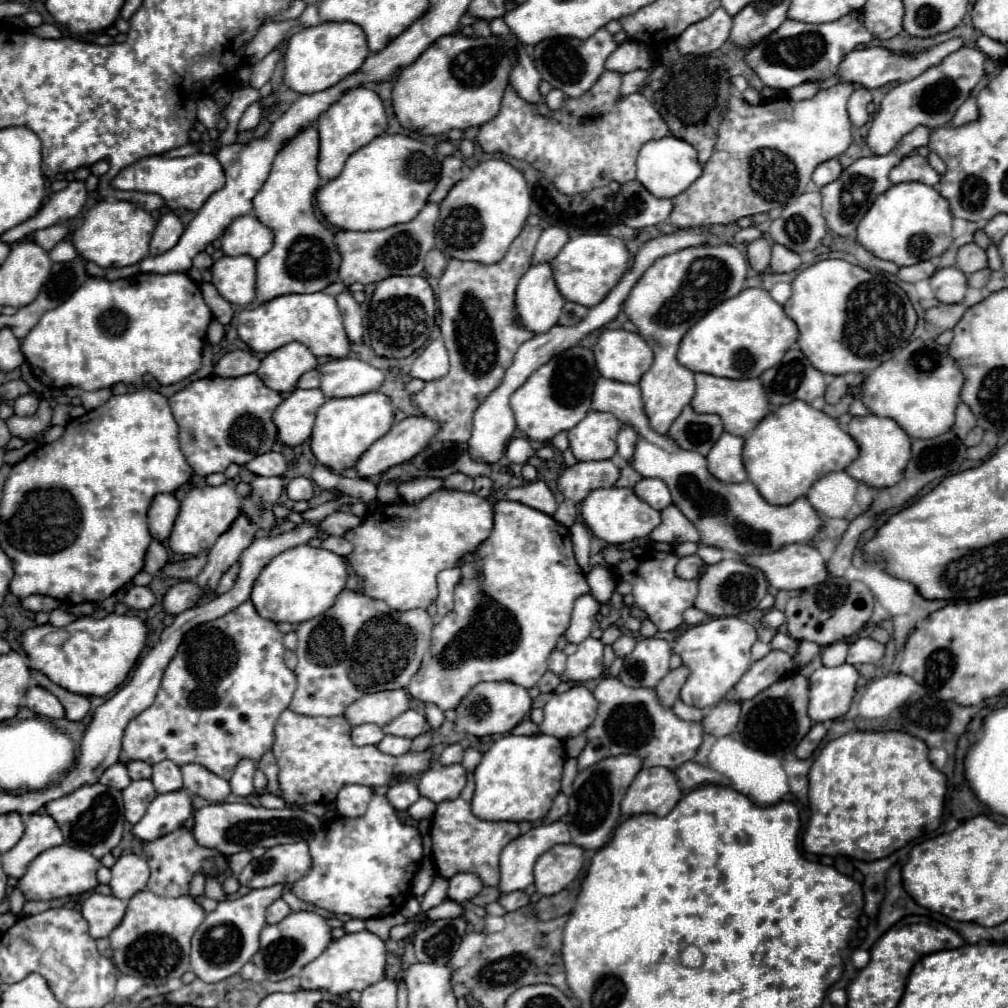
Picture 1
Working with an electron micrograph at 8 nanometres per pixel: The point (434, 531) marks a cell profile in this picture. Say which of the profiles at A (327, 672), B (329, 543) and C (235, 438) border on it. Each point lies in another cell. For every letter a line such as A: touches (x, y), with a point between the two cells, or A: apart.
A: touches (388, 605)
B: touches (350, 542)
C: apart

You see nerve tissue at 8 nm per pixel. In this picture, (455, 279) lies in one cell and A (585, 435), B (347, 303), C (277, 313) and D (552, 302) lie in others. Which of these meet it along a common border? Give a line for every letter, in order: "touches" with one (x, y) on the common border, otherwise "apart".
A: apart
B: apart
C: apart
D: touches (514, 305)

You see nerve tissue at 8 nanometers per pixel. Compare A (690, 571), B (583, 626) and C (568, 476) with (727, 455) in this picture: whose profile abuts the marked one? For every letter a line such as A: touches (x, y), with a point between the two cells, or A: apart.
A: apart
B: apart
C: apart

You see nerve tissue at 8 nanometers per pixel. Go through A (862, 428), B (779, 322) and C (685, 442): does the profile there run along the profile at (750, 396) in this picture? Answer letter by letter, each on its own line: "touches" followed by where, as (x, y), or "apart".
A: apart
B: touches (726, 377)
C: touches (709, 413)

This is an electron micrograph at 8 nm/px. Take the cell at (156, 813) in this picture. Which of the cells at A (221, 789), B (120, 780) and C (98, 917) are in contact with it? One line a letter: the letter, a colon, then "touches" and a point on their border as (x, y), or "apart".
A: touches (187, 790)
B: apart
C: apart

